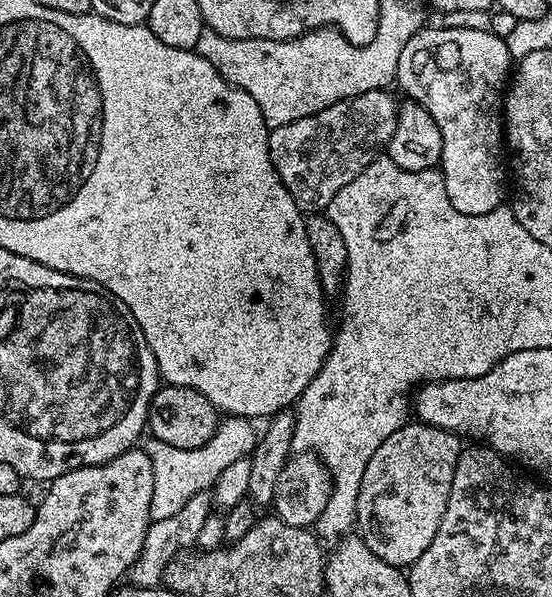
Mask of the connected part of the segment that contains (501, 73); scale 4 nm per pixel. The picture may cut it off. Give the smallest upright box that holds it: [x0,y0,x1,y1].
[395,26,514,215]

